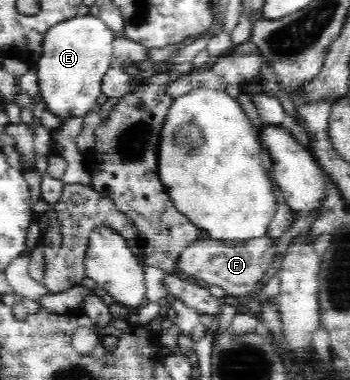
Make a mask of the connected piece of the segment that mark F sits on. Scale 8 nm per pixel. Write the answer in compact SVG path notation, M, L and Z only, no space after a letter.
M268 235L251 239L245 243L230 244L213 239L205 239L194 242L180 256L179 265L174 269L173 273L181 271L188 277L201 279L203 284L208 287L221 287L225 291L225 299L234 301L240 296L251 293L256 284L265 277L265 273L269 269L273 269L273 261L276 256L276 241Z

